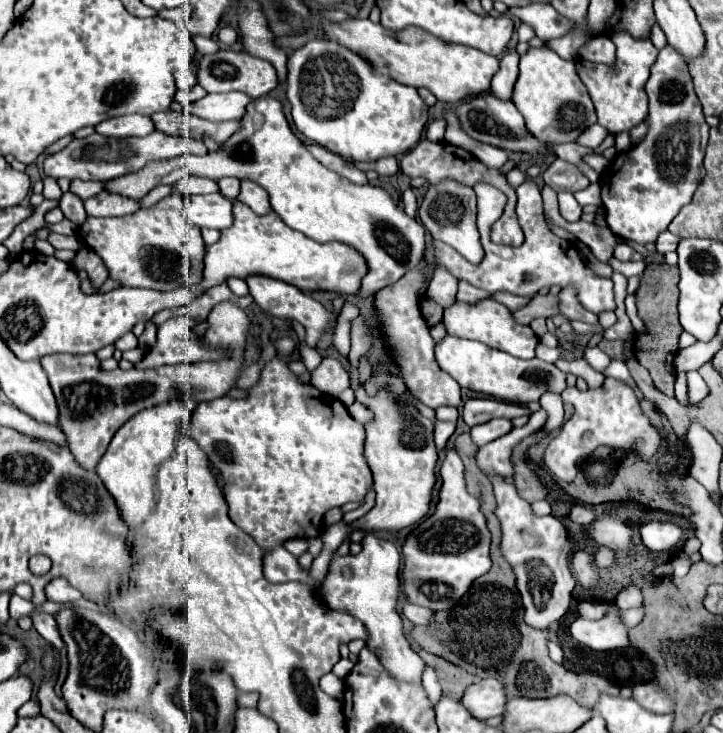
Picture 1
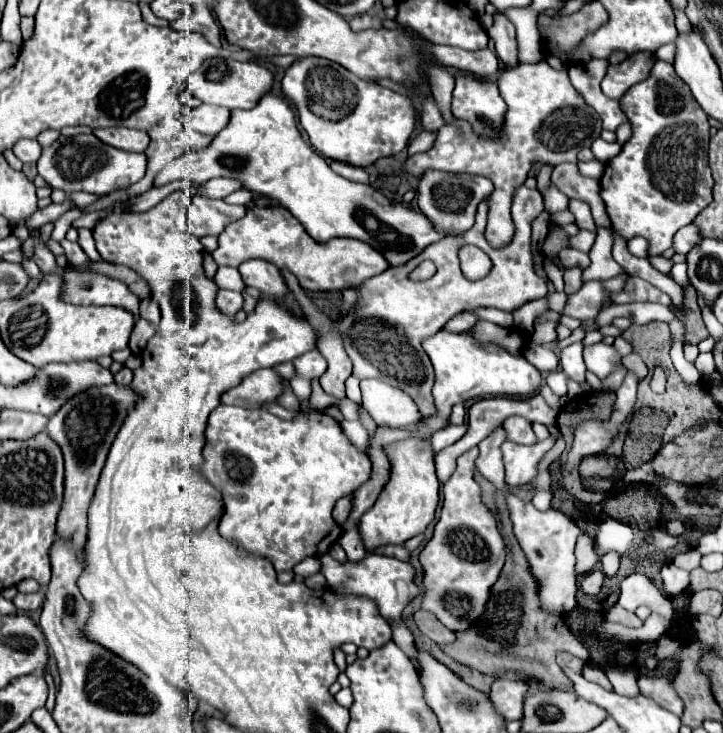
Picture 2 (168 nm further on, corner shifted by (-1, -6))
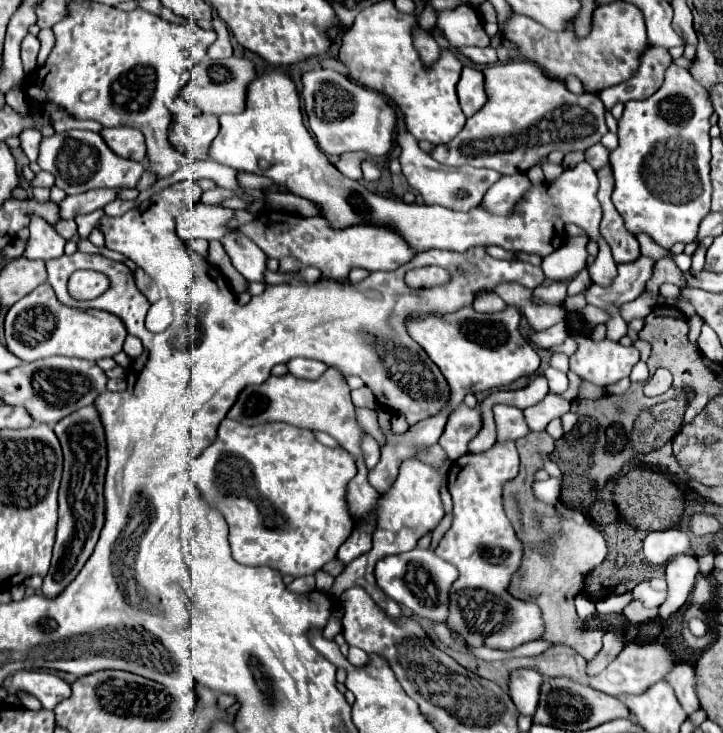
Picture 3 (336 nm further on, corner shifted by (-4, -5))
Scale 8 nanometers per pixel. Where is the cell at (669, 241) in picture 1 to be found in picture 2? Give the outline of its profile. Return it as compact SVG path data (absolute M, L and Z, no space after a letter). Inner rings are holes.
M691 223L691 225L687 225L687 227L683 227L683 229L677 231L673 247L675 247L677 253L689 253L695 245L701 243L701 239L703 239L701 229L695 223Z

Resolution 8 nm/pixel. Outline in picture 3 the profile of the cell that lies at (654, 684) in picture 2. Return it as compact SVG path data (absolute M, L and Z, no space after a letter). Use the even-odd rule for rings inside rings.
M676 664L662 680L668 682L672 690L676 690L676 698L680 706L684 706L686 714L692 714L700 708L694 692L694 668L690 664Z

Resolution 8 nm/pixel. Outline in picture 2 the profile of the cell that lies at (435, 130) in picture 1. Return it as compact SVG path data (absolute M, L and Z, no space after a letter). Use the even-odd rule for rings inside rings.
M419 133L417 137L413 137L413 139L411 139L411 143L409 143L409 147L407 147L409 155L429 151L429 147L433 145L433 139L435 139L435 137L437 137L435 133Z

